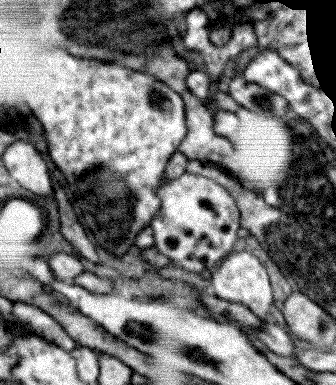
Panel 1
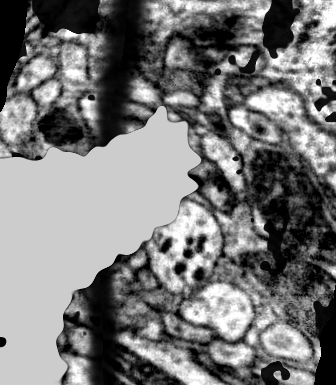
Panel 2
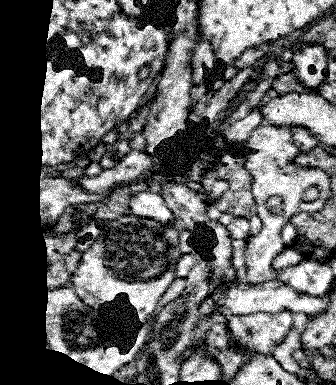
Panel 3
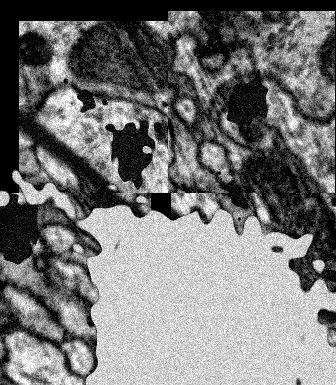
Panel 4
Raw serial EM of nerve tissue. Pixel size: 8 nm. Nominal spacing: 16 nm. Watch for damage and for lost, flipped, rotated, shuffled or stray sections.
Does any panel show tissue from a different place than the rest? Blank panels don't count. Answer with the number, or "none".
3

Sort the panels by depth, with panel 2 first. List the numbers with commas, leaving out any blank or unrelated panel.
2, 4, 1

